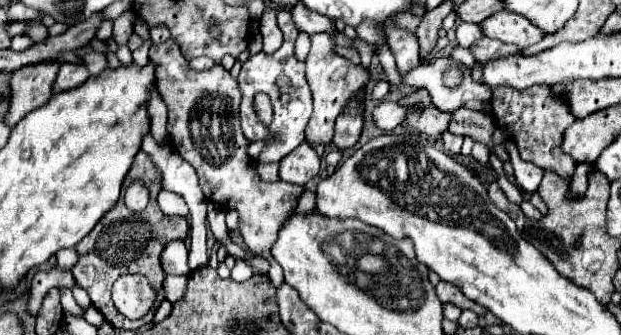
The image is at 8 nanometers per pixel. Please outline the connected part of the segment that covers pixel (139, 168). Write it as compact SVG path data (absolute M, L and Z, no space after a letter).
M139 151L139 155L135 157L135 163L131 165L127 179L123 181L123 189L127 189L133 181L159 183L159 173L155 171L155 167L151 167L151 159L147 159L147 155L143 155L143 151Z

